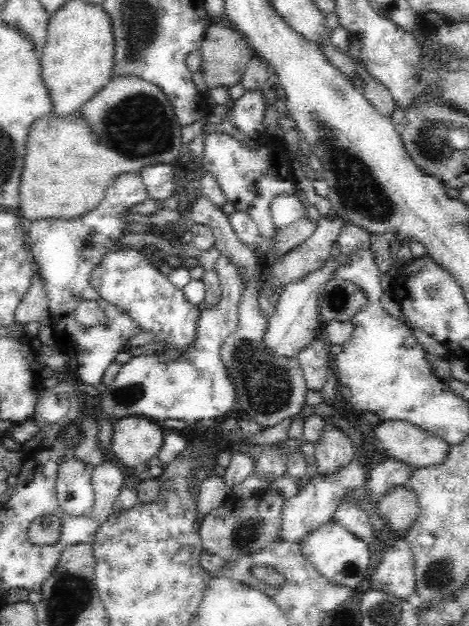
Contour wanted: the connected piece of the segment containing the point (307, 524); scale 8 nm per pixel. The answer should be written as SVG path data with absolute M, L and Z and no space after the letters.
M349 460L347 466L341 466L331 476L315 474L311 478L311 484L305 486L305 490L301 490L295 498L285 502L283 512L281 512L279 540L281 542L297 542L299 544L301 538L307 536L307 532L319 528L323 522L331 520L335 516L335 508L345 498L347 492L351 492L351 490L365 490L365 484L367 484L367 474L365 474L365 468L361 466L359 460Z

